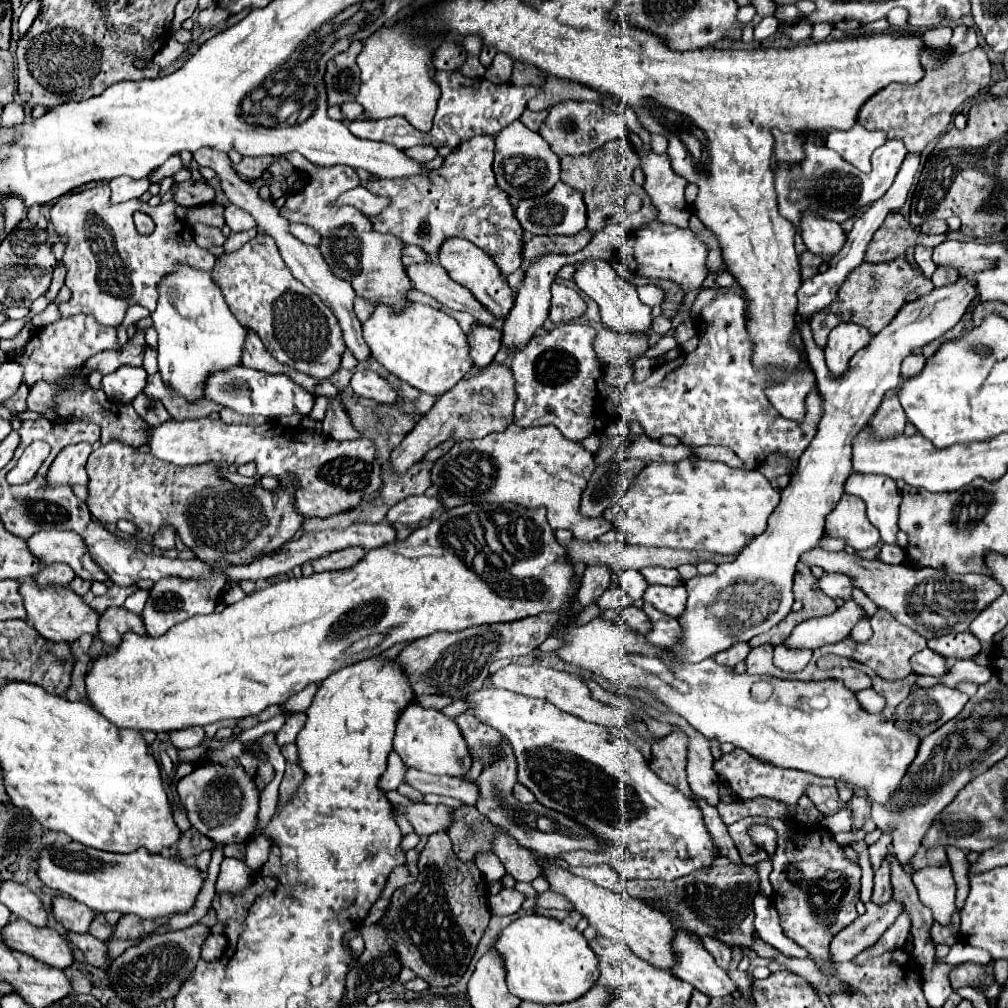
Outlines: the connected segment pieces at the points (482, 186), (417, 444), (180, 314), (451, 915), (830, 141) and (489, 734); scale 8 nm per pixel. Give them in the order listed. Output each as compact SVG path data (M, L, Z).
M479 135L453 149L445 157L443 165L429 175L421 173L399 179L369 181L365 187L371 193L389 197L391 201L379 215L369 217L373 229L379 233L391 233L405 245L417 245L429 257L439 253L445 239L463 237L489 253L505 277L519 269L523 263L523 229L515 219L515 209L509 203L509 195L495 183L491 169L493 147L493 137L487 139Z
M493 361L479 373L477 377L461 379L459 385L455 385L451 391L441 395L431 411L419 419L419 423L405 435L399 447L391 453L391 463L395 471L401 475L407 471L413 463L421 461L425 453L439 443L447 439L463 441L463 439L481 439L489 433L501 433L513 423L513 407L517 401L515 393L515 379L511 369L507 369L503 363Z
M179 265L173 275L163 279L159 295L159 305L151 315L159 333L159 375L175 397L195 403L203 399L209 375L241 363L249 329L231 315L223 293L207 271Z
M441 831L439 835L431 835L425 849L421 851L419 879L395 891L395 895L391 897L389 913L381 921L385 925L385 931L391 933L391 937L395 939L395 947L403 967L409 967L417 977L425 979L431 987L449 987L455 985L467 971L475 947L483 931L487 929L487 923L491 919L487 899L487 883L477 865L473 861L463 863L461 859L457 859L457 855L453 855L451 851L451 839L447 837L447 833Z
M859 123L851 131L831 131L827 137L827 147L837 151L847 163L861 171L871 171L871 155L877 147L887 141L883 131L867 131Z
M463 713L459 717L455 717L457 725L461 727L461 733L469 745L469 751L475 753L485 765L491 763L491 759L495 759L495 755L499 755L499 743L501 743L501 735L481 723L473 713Z

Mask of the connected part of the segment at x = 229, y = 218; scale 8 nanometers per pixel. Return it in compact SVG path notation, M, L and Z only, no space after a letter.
M235 205L225 207L225 223L231 227L231 231L247 231L247 229L255 227L255 219L251 219L251 215L247 215L247 211L243 211Z

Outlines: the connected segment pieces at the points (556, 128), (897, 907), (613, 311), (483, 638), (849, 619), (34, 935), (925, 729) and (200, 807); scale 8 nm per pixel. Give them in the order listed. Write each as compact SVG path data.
M565 101L555 105L543 125L539 127L539 135L549 143L551 151L561 155L585 155L595 151L597 147L605 145L607 141L619 139L627 133L627 125L623 123L623 117L611 115L609 111L603 111L599 103L587 103L587 101Z
M891 899L885 905L877 905L873 901L865 903L867 913L847 925L835 939L831 941L831 957L833 961L851 961L861 951L869 949L879 941L879 937L889 929L889 925L903 911L903 905L897 899Z
M595 261L595 263L579 263L575 265L575 283L577 287L589 295L597 305L599 305L599 315L601 323L607 329L613 329L625 337L629 335L649 335L651 331L651 307L643 305L637 297L637 291L631 283L623 281L609 263L605 261Z
M537 615L531 619L523 619L519 623L501 623L501 625L483 625L483 627L469 627L467 631L457 633L435 633L427 639L417 639L409 643L397 657L395 663L407 675L407 681L413 689L415 697L421 695L447 695L453 699L461 699L477 689L483 687L485 679L489 677L489 665L503 657L521 657L537 649L545 637L549 635L553 623L559 615Z
M845 601L845 605L839 607L833 615L799 623L785 645L789 645L791 649L817 649L829 643L843 641L845 637L849 637L851 629L861 617L865 617L865 611L855 601Z
M15 919L7 925L7 943L11 949L27 953L57 969L73 965L73 949L67 939L51 927L33 927L27 921Z
M935 685L929 689L915 689L899 707L899 727L913 729L921 739L951 721L961 713L969 697L957 689Z
M211 759L199 761L193 773L177 783L177 793L191 825L217 845L243 843L257 829L259 789L255 779L245 773L239 759L229 759L229 763L215 763Z

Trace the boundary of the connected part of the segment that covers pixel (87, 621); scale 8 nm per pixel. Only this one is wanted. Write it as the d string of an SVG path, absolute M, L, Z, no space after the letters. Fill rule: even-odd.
M35 579L23 581L21 583L21 595L25 599L25 609L27 609L27 619L29 623L33 623L33 627L49 641L65 641L65 643L73 643L77 641L83 633L89 633L93 637L99 635L97 623L99 623L99 613L95 619L95 611L77 595L73 593L69 587L47 587L47 589L39 589Z

